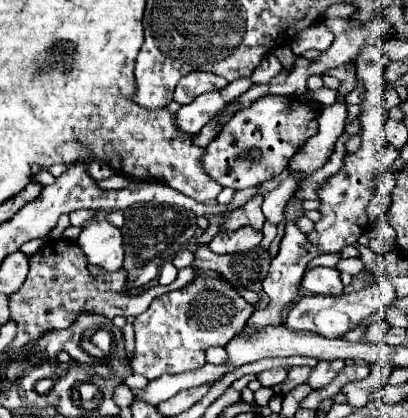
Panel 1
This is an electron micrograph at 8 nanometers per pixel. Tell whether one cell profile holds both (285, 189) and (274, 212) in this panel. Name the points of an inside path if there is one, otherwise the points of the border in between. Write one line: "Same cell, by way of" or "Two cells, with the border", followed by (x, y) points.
Same cell, by way of (273, 201)

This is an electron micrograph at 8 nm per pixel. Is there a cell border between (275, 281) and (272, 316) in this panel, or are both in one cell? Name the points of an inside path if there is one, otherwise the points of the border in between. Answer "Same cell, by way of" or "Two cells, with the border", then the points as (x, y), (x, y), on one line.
Same cell, by way of (276, 299)

